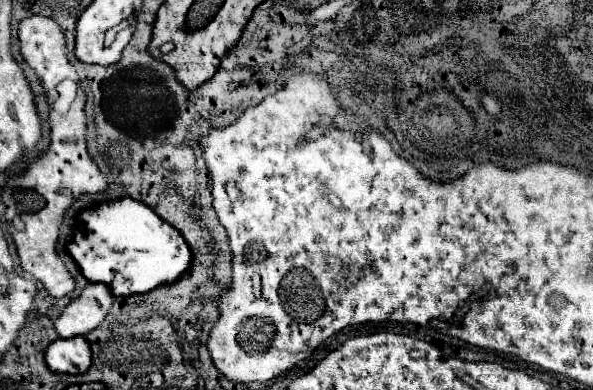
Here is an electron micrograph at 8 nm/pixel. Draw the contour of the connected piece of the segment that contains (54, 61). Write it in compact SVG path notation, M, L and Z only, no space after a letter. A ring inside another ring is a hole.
M27 17L19 21L17 27L19 33L19 53L25 59L25 63L35 71L37 79L41 81L41 87L45 91L45 99L55 99L55 85L59 85L63 79L77 81L75 69L69 65L65 57L65 39L63 31L59 31L59 25L47 17Z

